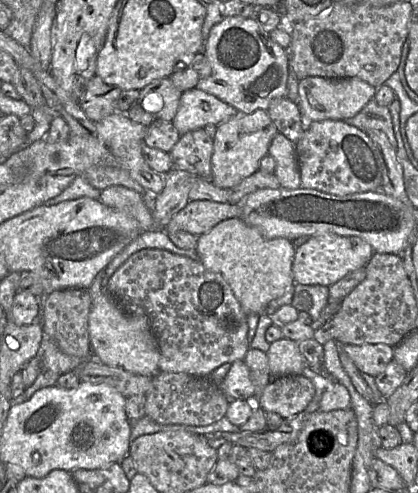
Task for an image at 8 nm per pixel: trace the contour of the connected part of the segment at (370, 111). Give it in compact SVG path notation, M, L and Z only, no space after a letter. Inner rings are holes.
M371 99L354 117L344 121L364 132L371 130L382 131L396 150L397 141L388 106L381 106L374 99Z

